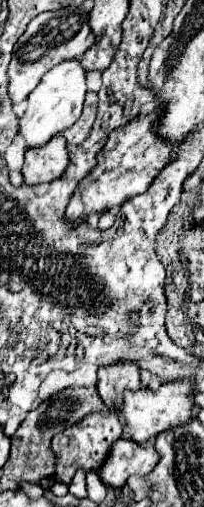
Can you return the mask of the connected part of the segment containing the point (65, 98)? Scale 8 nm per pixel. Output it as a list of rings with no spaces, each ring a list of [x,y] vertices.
[[[80,59],[62,61],[60,65],[46,71],[38,87],[32,91],[32,95],[28,95],[28,111],[20,119],[20,133],[26,139],[26,147],[40,147],[54,135],[72,127],[82,113],[86,91],[86,71],[80,65]]]

